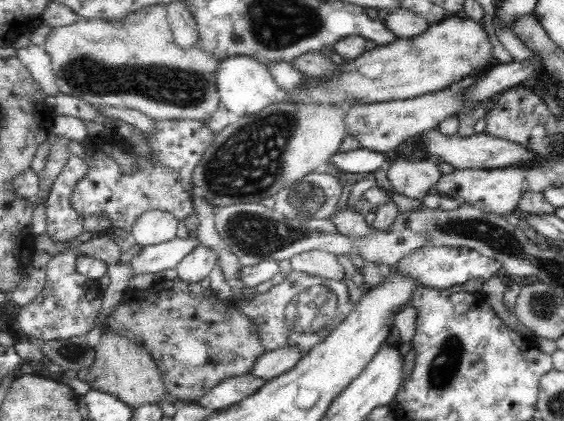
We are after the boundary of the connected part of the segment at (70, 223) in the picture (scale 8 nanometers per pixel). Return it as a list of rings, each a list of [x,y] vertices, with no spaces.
[[[72,155],[65,167],[57,173],[46,195],[46,232],[57,241],[74,241],[83,233],[85,215],[76,212],[72,195],[89,166],[79,157]]]

